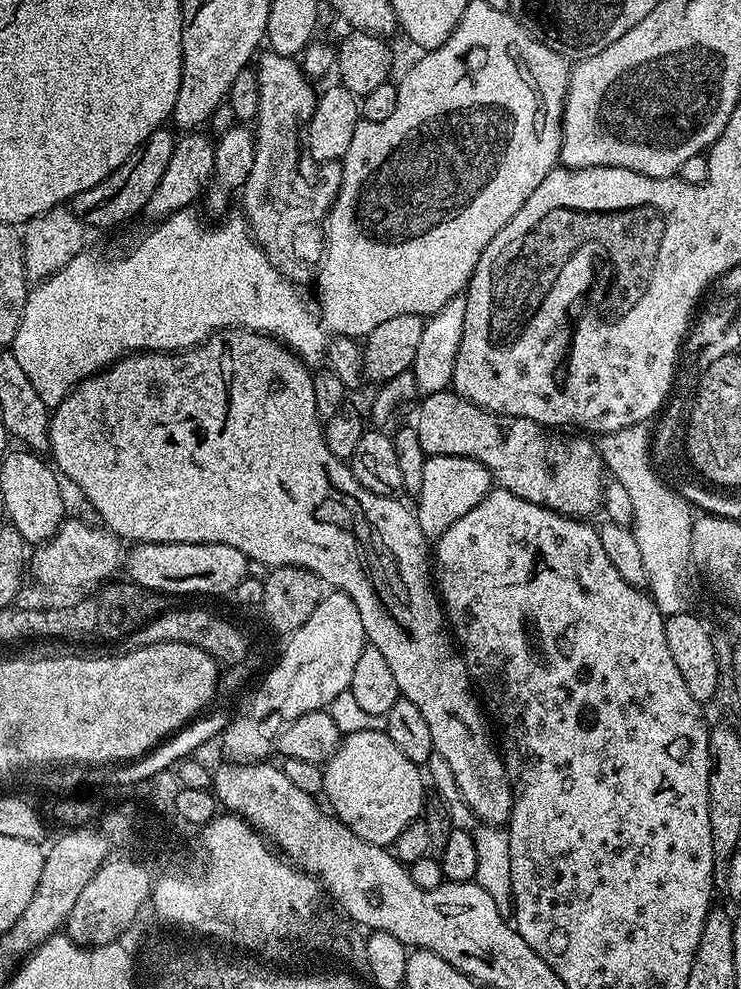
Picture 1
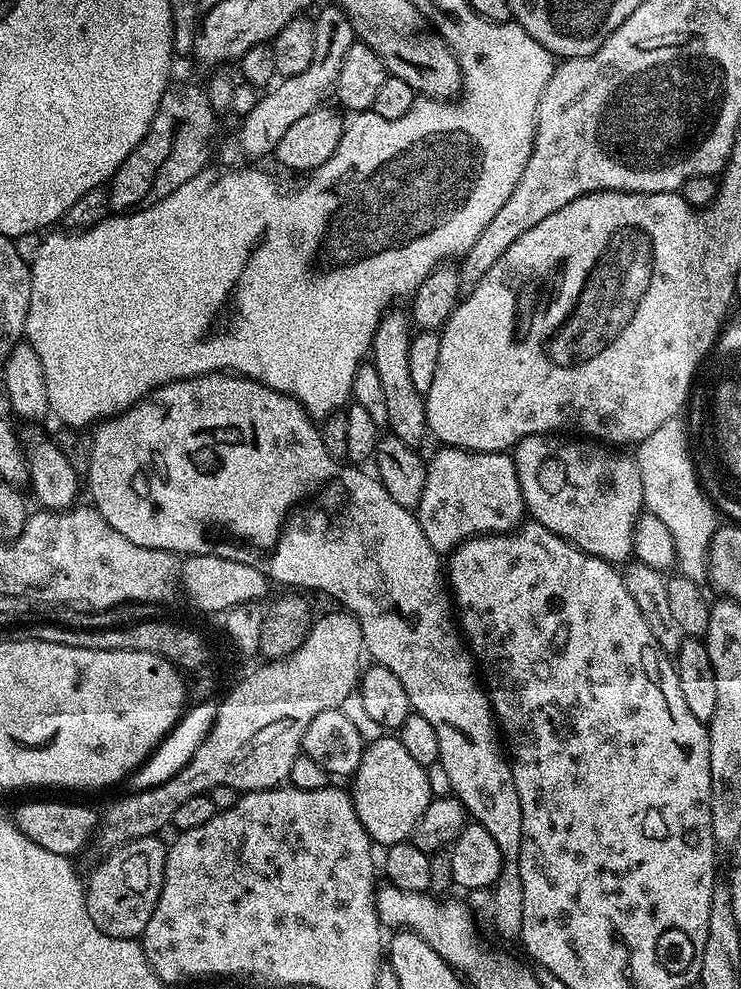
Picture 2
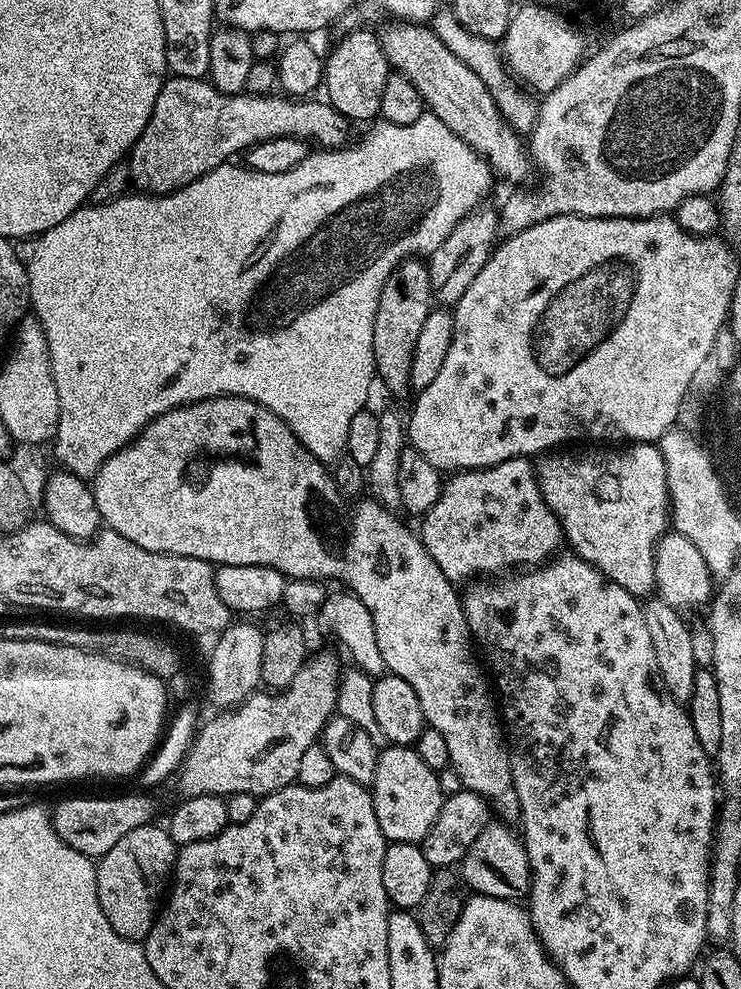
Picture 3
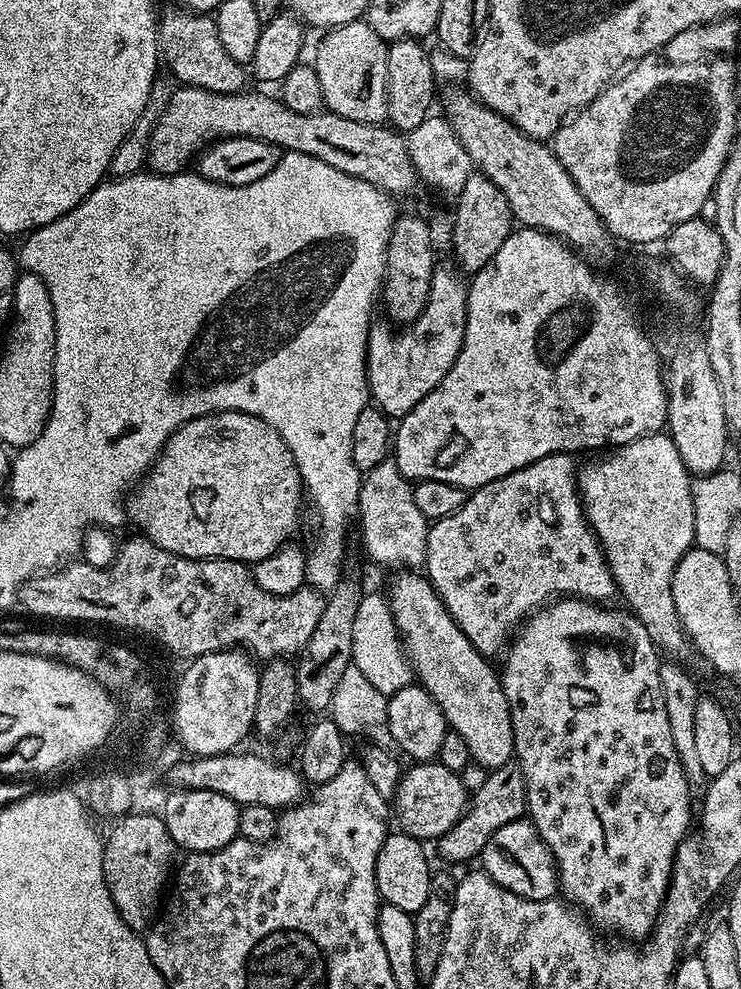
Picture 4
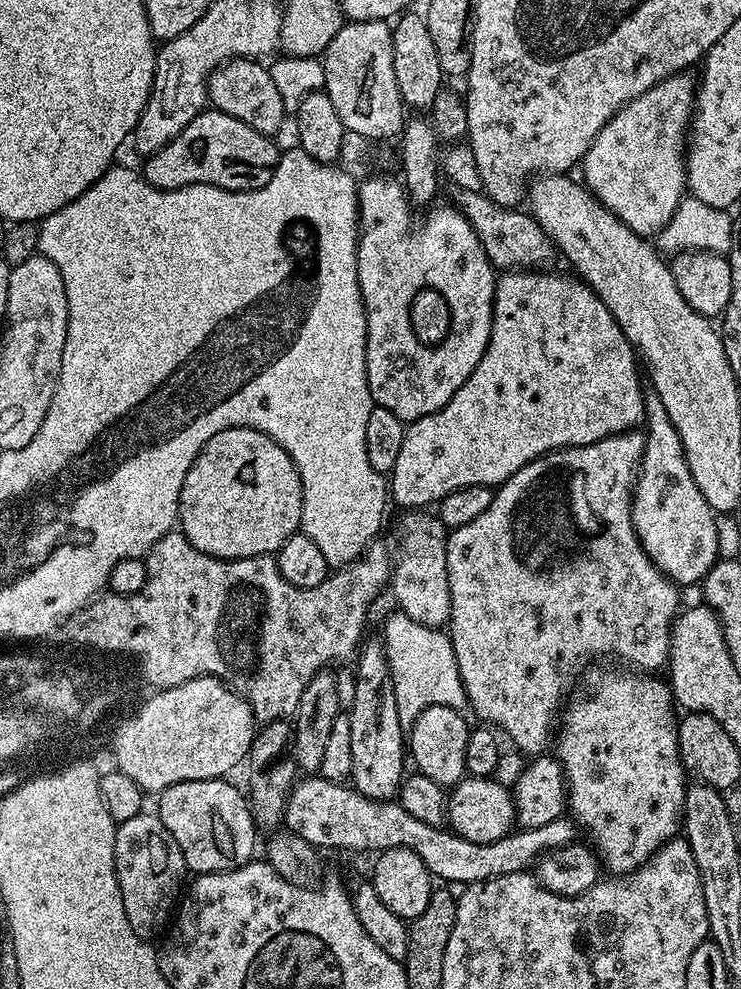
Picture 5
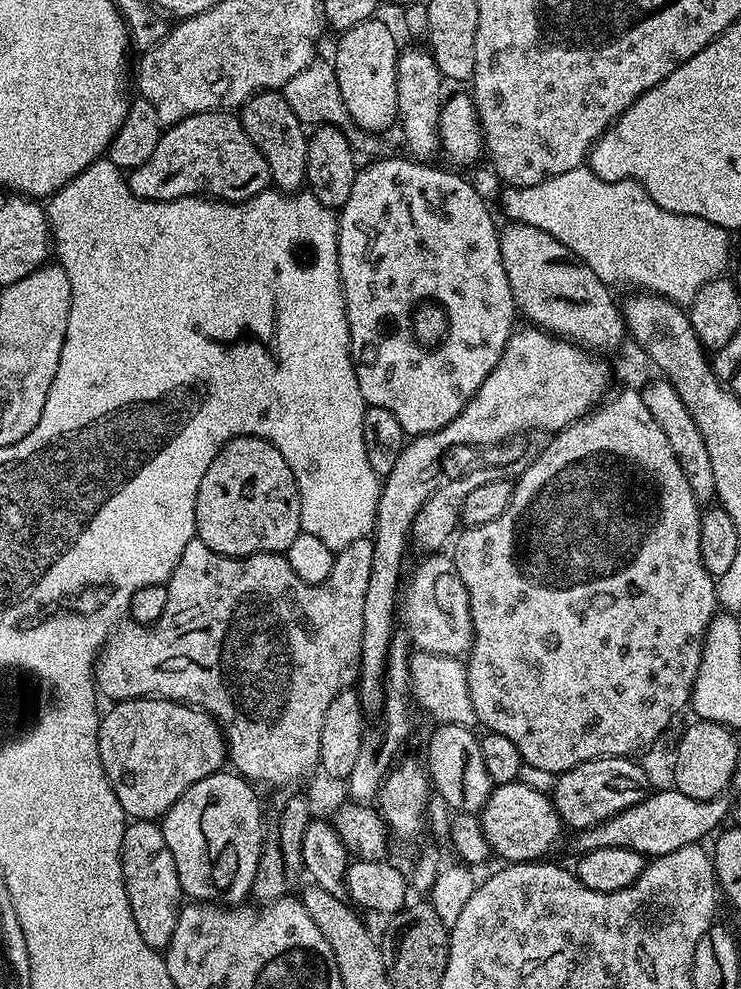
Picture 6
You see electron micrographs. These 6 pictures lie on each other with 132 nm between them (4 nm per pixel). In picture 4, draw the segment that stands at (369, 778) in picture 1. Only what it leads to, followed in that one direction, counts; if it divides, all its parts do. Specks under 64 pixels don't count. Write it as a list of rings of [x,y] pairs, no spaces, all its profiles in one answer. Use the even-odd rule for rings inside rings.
[[[416,762],[411,765],[412,769],[405,771],[400,778],[400,784],[396,787],[394,797],[394,816],[400,819],[399,827],[413,836],[415,840],[421,842],[435,842],[442,834],[454,827],[460,817],[464,814],[464,809],[468,806],[470,799],[469,789],[464,789],[464,784],[457,773],[446,770],[439,762]]]

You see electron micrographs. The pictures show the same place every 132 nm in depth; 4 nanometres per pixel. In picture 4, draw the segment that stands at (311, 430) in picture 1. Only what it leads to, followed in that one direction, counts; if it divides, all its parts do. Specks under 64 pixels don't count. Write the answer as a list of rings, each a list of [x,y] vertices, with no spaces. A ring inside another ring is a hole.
[[[211,412],[208,416],[196,416],[190,422],[186,422],[168,439],[164,445],[163,452],[160,453],[155,464],[150,471],[139,481],[138,487],[127,497],[126,512],[138,527],[141,528],[143,535],[157,544],[162,550],[172,552],[176,556],[185,556],[191,560],[238,560],[241,562],[255,562],[274,554],[279,548],[285,547],[288,540],[296,532],[296,527],[300,524],[300,503],[305,503],[306,493],[304,491],[304,482],[300,478],[300,471],[294,462],[294,454],[290,446],[262,418],[254,414],[245,412]],[[416,570],[397,571],[392,585],[386,591],[386,599],[392,609],[393,618],[396,620],[397,630],[403,640],[404,655],[408,657],[415,679],[420,687],[438,702],[438,706],[444,715],[444,721],[448,723],[451,731],[457,732],[466,742],[473,761],[481,764],[484,770],[495,770],[509,763],[514,756],[514,730],[510,710],[506,702],[504,687],[500,685],[497,669],[492,669],[489,661],[481,652],[472,645],[470,638],[462,634],[458,622],[448,612],[437,594],[434,586],[428,580],[427,575]]]

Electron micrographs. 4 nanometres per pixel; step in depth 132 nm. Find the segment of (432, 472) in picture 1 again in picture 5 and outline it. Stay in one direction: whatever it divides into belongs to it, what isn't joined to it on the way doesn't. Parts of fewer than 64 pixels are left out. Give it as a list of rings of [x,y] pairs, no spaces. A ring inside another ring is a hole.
[[[629,430],[621,432],[618,436],[607,436],[593,444],[578,446],[574,450],[557,450],[538,460],[531,460],[529,464],[522,466],[522,470],[518,470],[493,491],[490,506],[486,506],[483,514],[478,514],[478,518],[466,522],[466,526],[458,526],[447,533],[445,572],[449,578],[450,610],[446,632],[451,637],[467,703],[484,719],[481,721],[485,725],[501,733],[504,731],[517,744],[513,745],[529,757],[535,758],[547,749],[544,748],[547,744],[549,747],[554,736],[552,715],[555,714],[556,707],[557,712],[561,707],[565,699],[564,691],[567,690],[576,667],[587,656],[613,656],[624,663],[621,665],[644,674],[659,673],[656,671],[659,668],[661,671],[667,665],[668,647],[672,645],[672,621],[682,608],[680,596],[676,593],[679,591],[677,585],[655,568],[652,559],[644,553],[644,547],[636,536],[630,511],[630,493],[644,459],[644,438],[643,431]]]

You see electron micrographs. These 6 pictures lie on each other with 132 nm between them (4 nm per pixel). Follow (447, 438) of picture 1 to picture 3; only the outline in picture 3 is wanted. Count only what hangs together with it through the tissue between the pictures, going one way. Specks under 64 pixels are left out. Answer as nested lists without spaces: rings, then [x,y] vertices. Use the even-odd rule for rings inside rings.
[[[632,442],[627,446],[592,446],[589,452],[556,450],[539,457],[536,480],[546,506],[558,518],[564,539],[573,544],[575,555],[593,564],[611,583],[622,586],[631,596],[644,598],[656,587],[654,562],[656,541],[670,524],[670,501],[666,486],[666,462],[652,442]]]

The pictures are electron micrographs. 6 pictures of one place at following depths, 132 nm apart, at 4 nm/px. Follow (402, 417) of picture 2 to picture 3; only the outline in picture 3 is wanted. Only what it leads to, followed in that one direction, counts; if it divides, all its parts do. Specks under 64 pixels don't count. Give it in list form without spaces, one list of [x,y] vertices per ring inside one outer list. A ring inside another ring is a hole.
[[[420,258],[403,260],[382,286],[378,310],[372,323],[372,363],[376,365],[376,376],[379,383],[381,380],[396,396],[404,396],[410,392],[414,346],[433,307],[434,297],[427,263]]]

